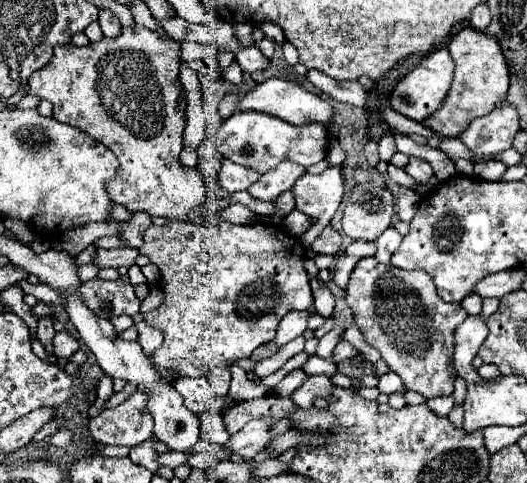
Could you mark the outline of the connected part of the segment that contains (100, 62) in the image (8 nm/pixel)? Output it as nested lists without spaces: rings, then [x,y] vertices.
[[[141,25],[123,27],[123,33],[115,39],[103,37],[85,47],[75,47],[73,43],[59,45],[51,63],[29,77],[29,93],[51,101],[57,121],[89,133],[117,155],[119,175],[107,183],[109,197],[115,203],[129,211],[145,211],[153,217],[189,221],[189,215],[209,199],[209,189],[201,173],[195,167],[185,169],[179,159],[185,129],[185,117],[175,107],[179,97],[179,61],[177,41],[165,41]]]

